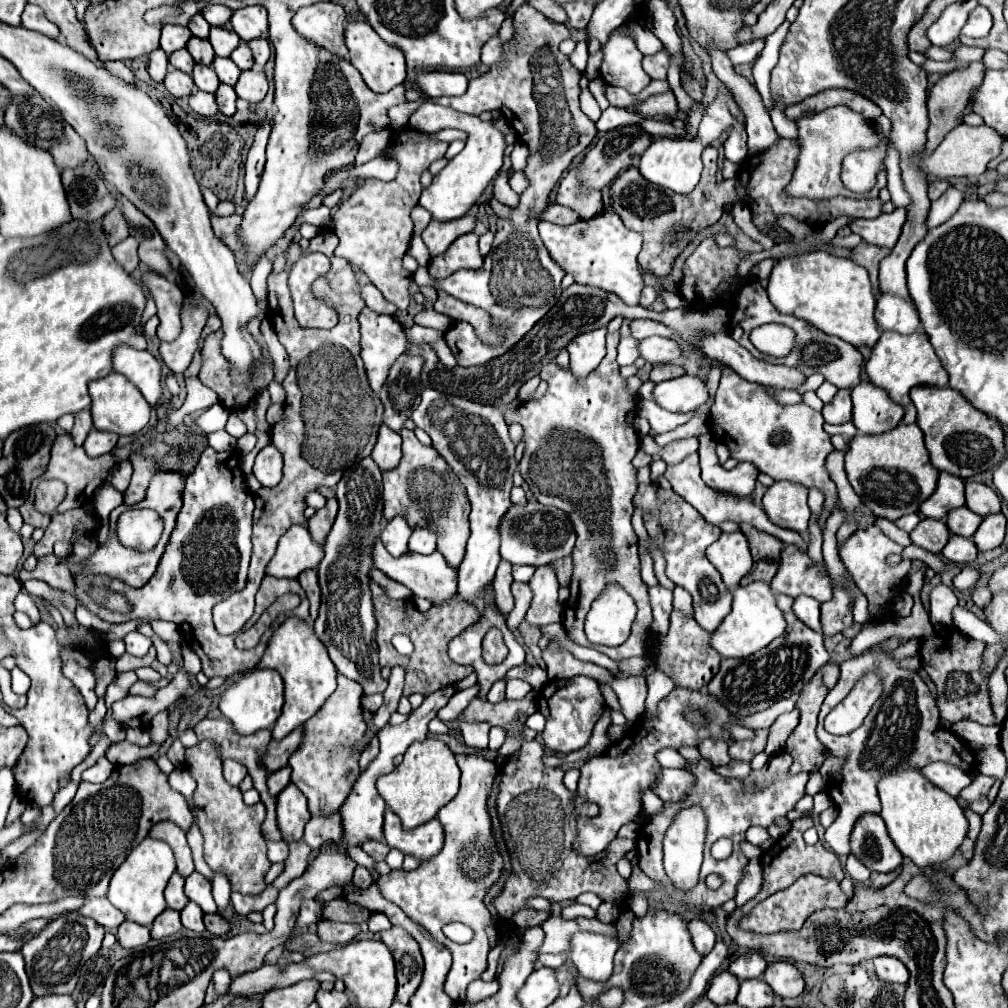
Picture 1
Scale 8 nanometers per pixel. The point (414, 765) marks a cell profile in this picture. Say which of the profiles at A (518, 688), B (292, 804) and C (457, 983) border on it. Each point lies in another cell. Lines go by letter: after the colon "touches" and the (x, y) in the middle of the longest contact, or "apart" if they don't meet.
A: apart
B: apart
C: touches (458, 786)

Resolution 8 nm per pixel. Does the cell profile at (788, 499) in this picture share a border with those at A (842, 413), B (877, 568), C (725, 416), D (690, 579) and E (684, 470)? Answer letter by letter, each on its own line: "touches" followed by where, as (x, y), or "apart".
A: apart
B: apart
C: touches (793, 481)
D: apart
E: touches (780, 525)

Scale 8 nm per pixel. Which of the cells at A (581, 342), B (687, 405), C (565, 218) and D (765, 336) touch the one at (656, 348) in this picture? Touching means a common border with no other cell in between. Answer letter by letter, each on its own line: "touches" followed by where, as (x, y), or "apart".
A: apart
B: apart
C: apart
D: apart

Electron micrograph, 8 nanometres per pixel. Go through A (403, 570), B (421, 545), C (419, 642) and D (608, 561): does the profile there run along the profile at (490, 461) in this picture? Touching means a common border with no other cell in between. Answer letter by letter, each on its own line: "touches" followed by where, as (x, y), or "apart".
A: touches (456, 581)
B: apart
C: touches (461, 598)
D: touches (503, 417)

